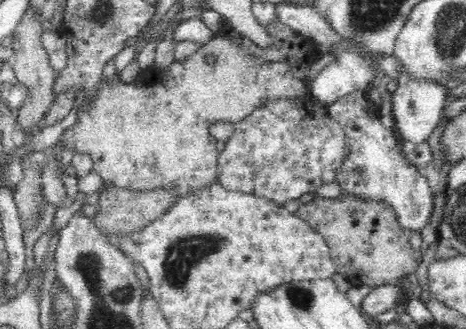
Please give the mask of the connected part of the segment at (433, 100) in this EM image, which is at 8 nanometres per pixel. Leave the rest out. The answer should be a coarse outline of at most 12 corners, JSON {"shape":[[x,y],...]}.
{"shape":[[407,82],[392,94],[393,129],[416,146],[446,106],[444,86]]}

